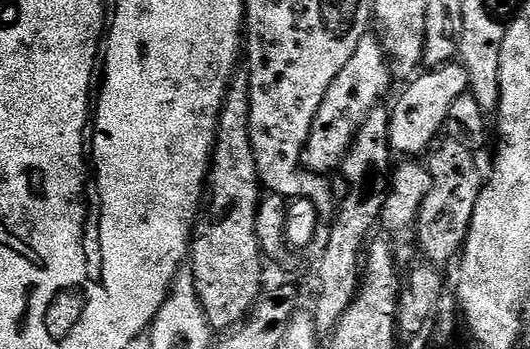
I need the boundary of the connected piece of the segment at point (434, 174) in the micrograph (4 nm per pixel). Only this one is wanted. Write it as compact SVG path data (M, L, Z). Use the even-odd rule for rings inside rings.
M446 138L447 141L440 143L430 152L430 159L427 160L427 168L431 175L431 189L420 207L417 226L416 226L416 242L420 254L428 260L428 264L440 267L449 262L454 256L460 254L463 248L463 242L467 239L467 231L473 219L473 210L471 210L471 197L463 197L463 193L459 193L459 147L454 138Z

